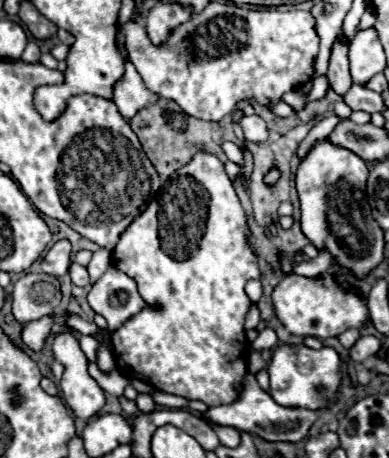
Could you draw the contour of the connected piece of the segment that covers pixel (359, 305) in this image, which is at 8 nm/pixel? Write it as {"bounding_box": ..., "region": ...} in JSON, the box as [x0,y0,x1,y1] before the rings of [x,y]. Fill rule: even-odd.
{"bounding_box":[272,275,368,337],"region":[[[288,275],[286,281],[282,281],[274,293],[272,301],[276,307],[276,315],[282,321],[282,325],[292,333],[292,335],[312,335],[312,337],[338,337],[340,331],[346,331],[350,327],[364,327],[368,319],[368,309],[366,303],[360,295],[354,295],[346,291],[336,279],[310,279],[302,275]]]}

